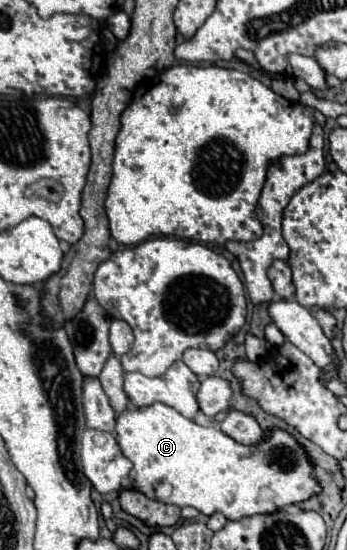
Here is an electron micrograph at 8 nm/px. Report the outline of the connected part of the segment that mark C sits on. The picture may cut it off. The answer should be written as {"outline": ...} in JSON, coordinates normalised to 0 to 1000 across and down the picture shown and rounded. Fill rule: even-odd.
{"outline":[[[438,735],[415,742],[363,742],[334,756],[329,778],[334,804],[352,825],[386,844],[375,855],[375,880],[386,891],[415,902],[507,920],[559,920],[582,935],[611,938],[634,927],[657,945],[692,945],[732,935],[784,935],[813,920],[859,916],[899,898],[922,898],[922,880],[899,865],[899,844],[876,815],[818,782],[784,782],[772,800],[755,800],[738,811],[697,811],[663,793],[622,778],[576,775],[548,760],[530,760],[519,749],[478,735]]]}

